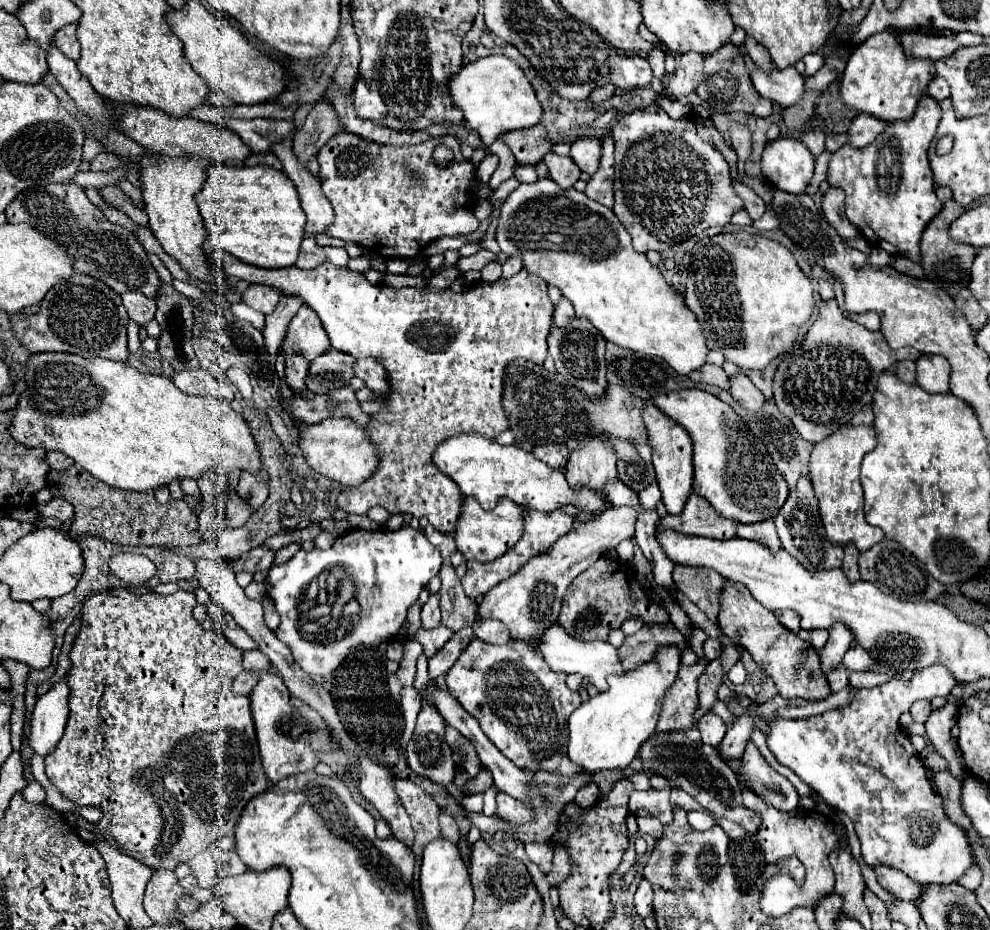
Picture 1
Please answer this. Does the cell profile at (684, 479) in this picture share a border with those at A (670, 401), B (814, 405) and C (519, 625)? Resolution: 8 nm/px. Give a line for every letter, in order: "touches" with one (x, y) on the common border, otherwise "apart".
A: touches (686, 433)
B: apart
C: touches (659, 488)

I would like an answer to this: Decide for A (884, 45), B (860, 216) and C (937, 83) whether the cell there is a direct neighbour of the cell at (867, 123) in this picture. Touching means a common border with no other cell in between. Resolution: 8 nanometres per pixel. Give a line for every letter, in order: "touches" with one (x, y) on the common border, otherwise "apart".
A: touches (873, 116)
B: touches (870, 142)
C: apart

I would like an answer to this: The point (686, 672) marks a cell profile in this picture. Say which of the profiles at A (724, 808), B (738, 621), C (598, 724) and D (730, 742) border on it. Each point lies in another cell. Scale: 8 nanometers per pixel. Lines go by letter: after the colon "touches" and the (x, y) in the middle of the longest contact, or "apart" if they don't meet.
A: touches (675, 729)
B: apart
C: touches (663, 695)
D: apart

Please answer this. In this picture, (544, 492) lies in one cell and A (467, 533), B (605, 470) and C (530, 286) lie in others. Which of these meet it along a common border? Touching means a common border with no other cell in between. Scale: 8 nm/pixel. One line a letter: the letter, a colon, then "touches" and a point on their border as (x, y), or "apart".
A: touches (495, 505)
B: touches (583, 489)
C: touches (447, 439)

